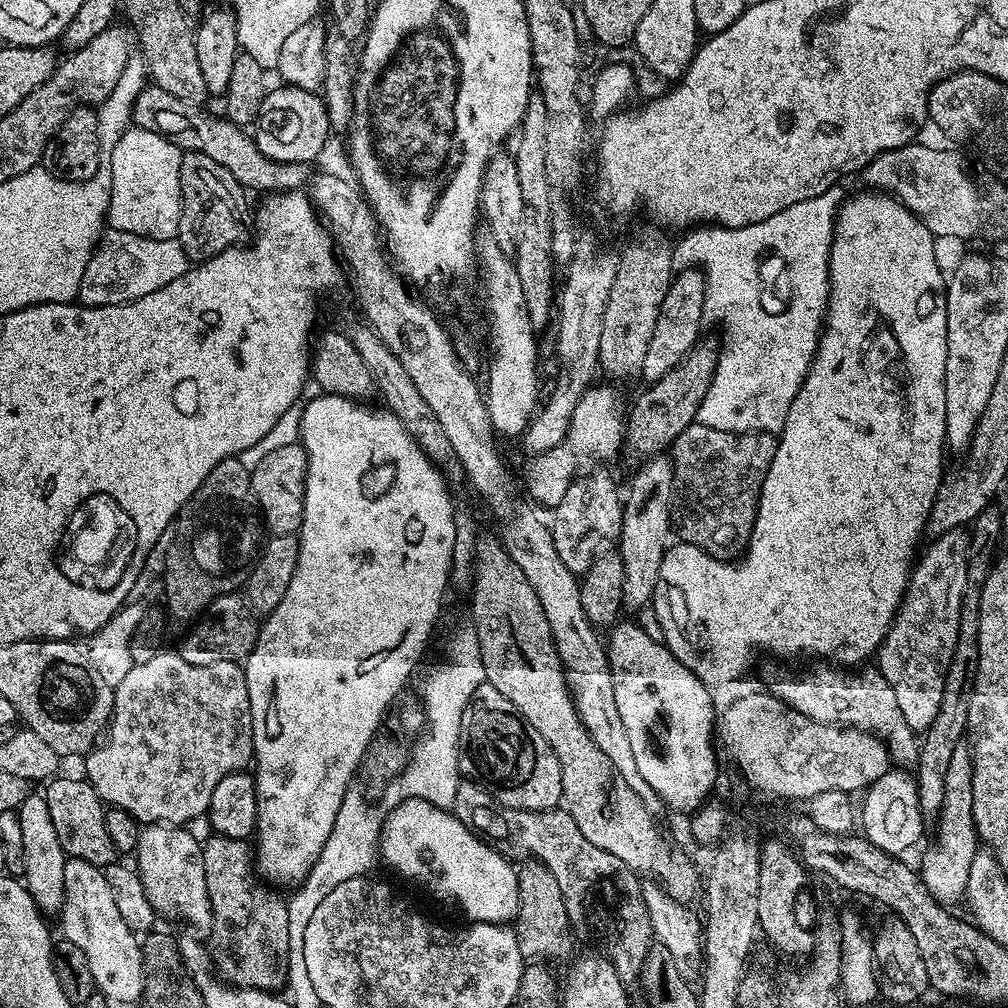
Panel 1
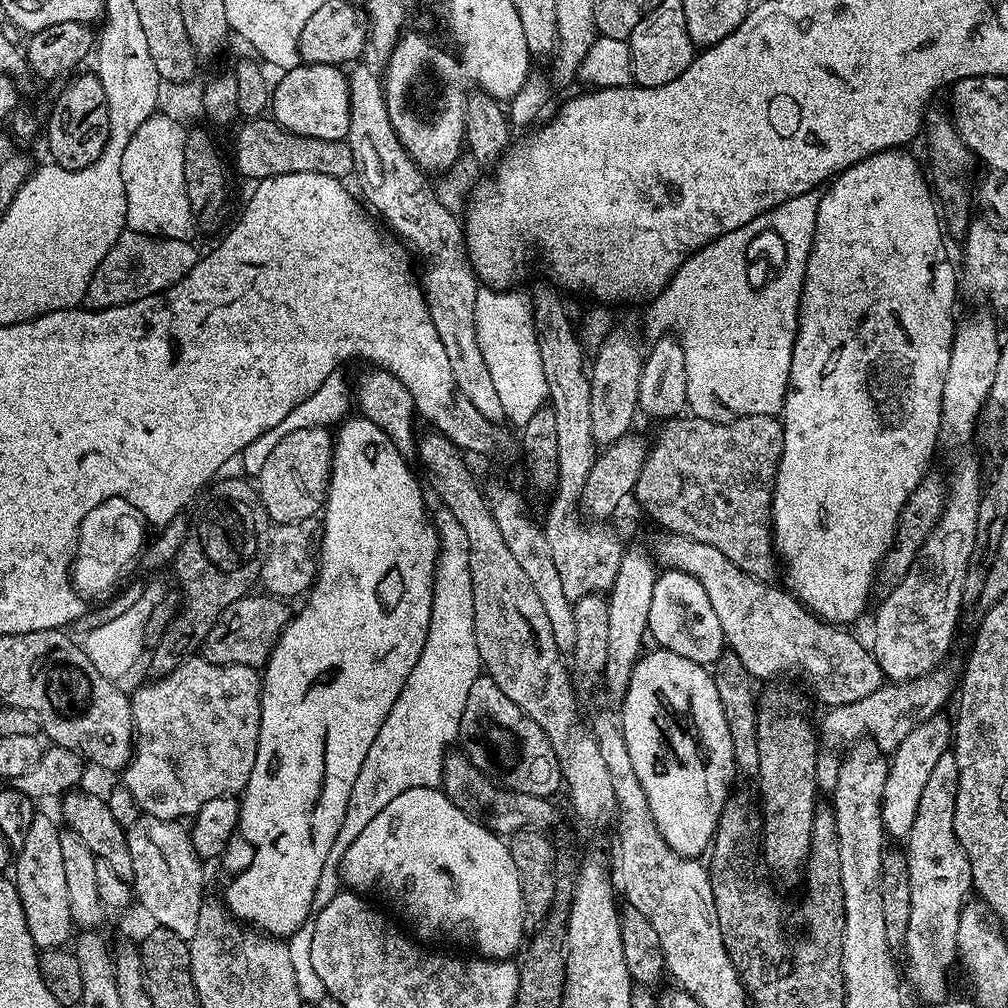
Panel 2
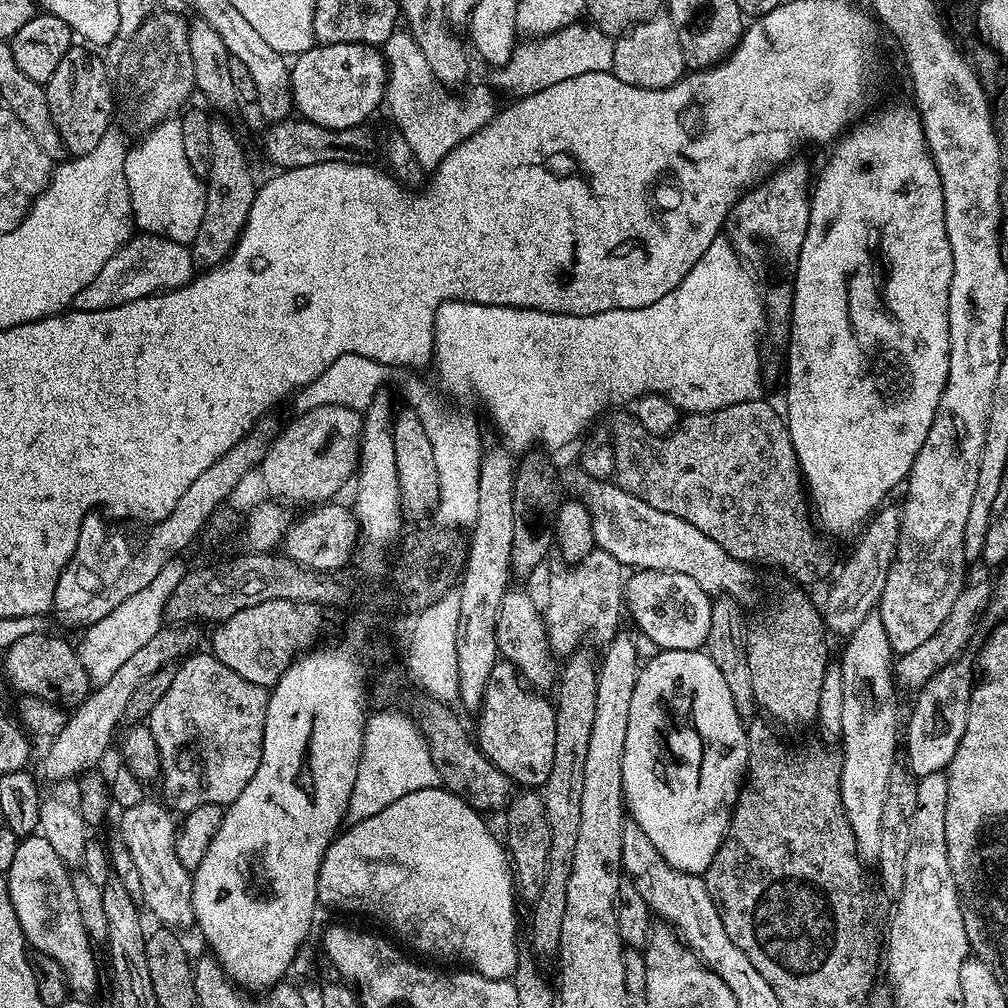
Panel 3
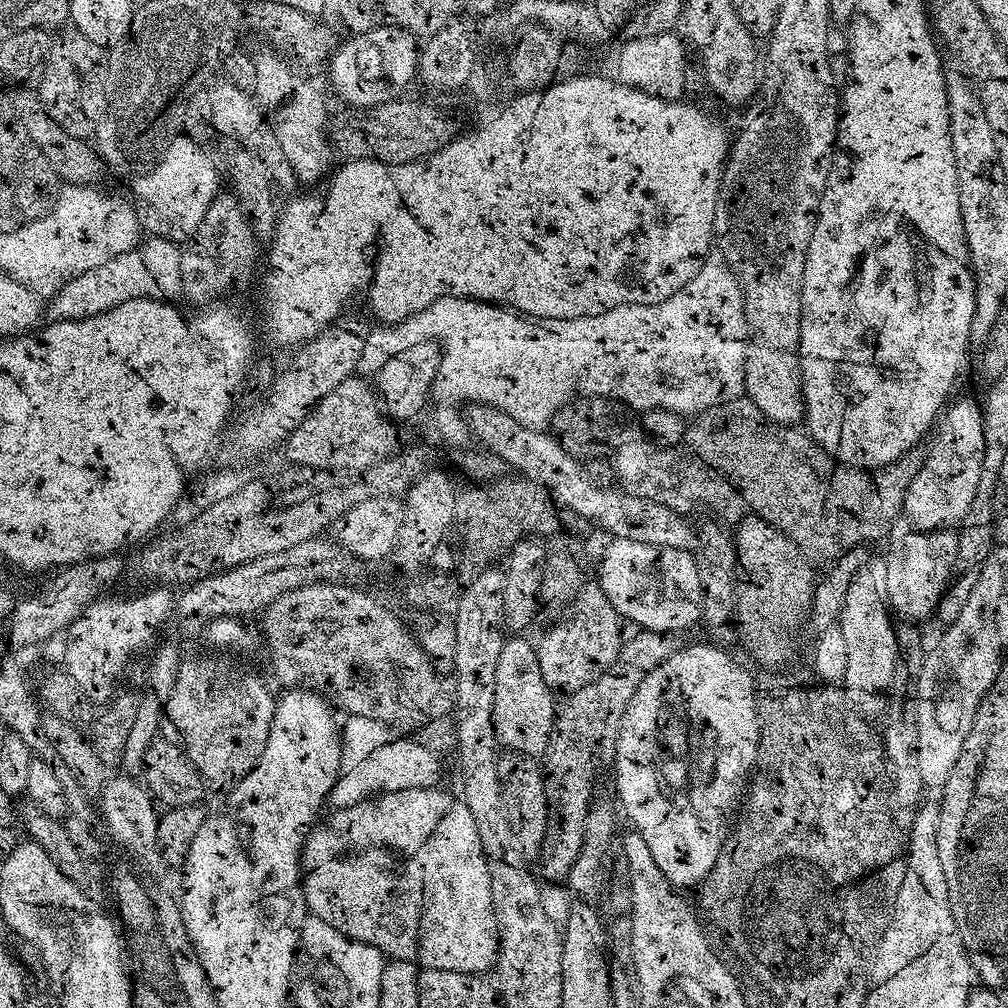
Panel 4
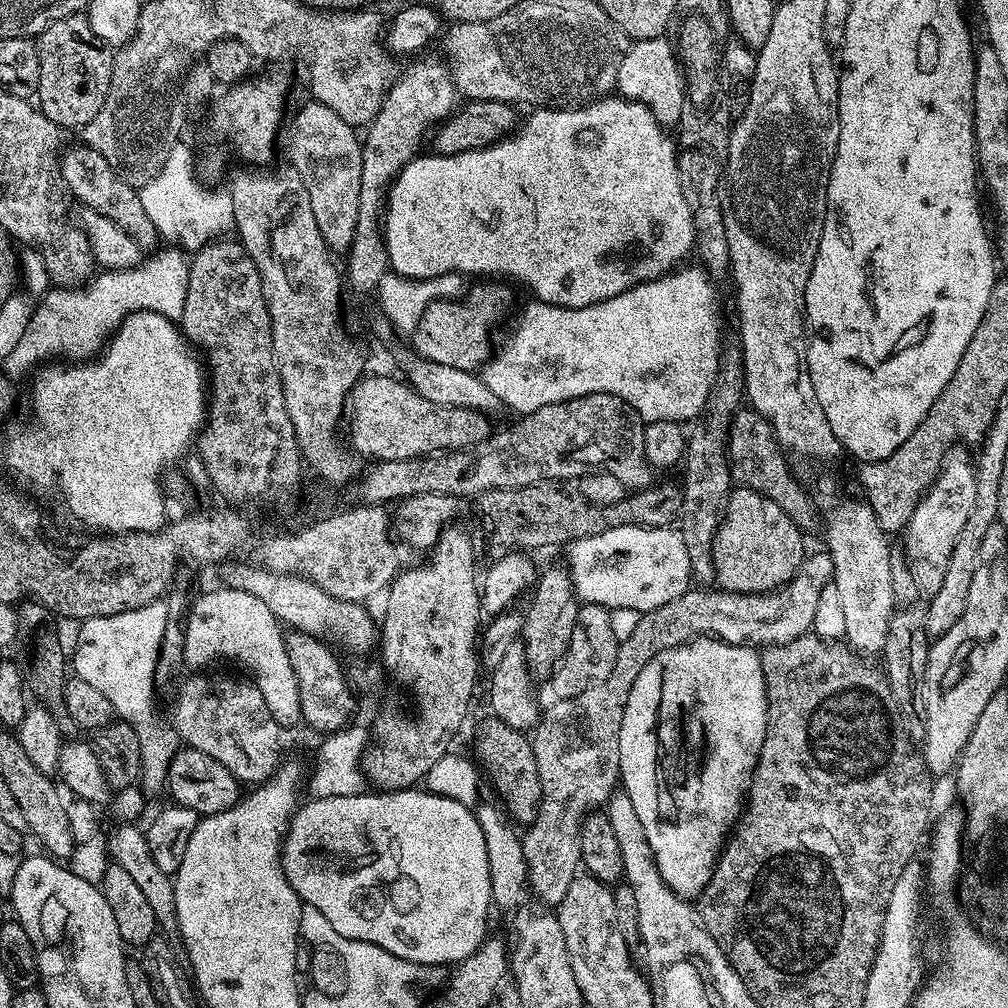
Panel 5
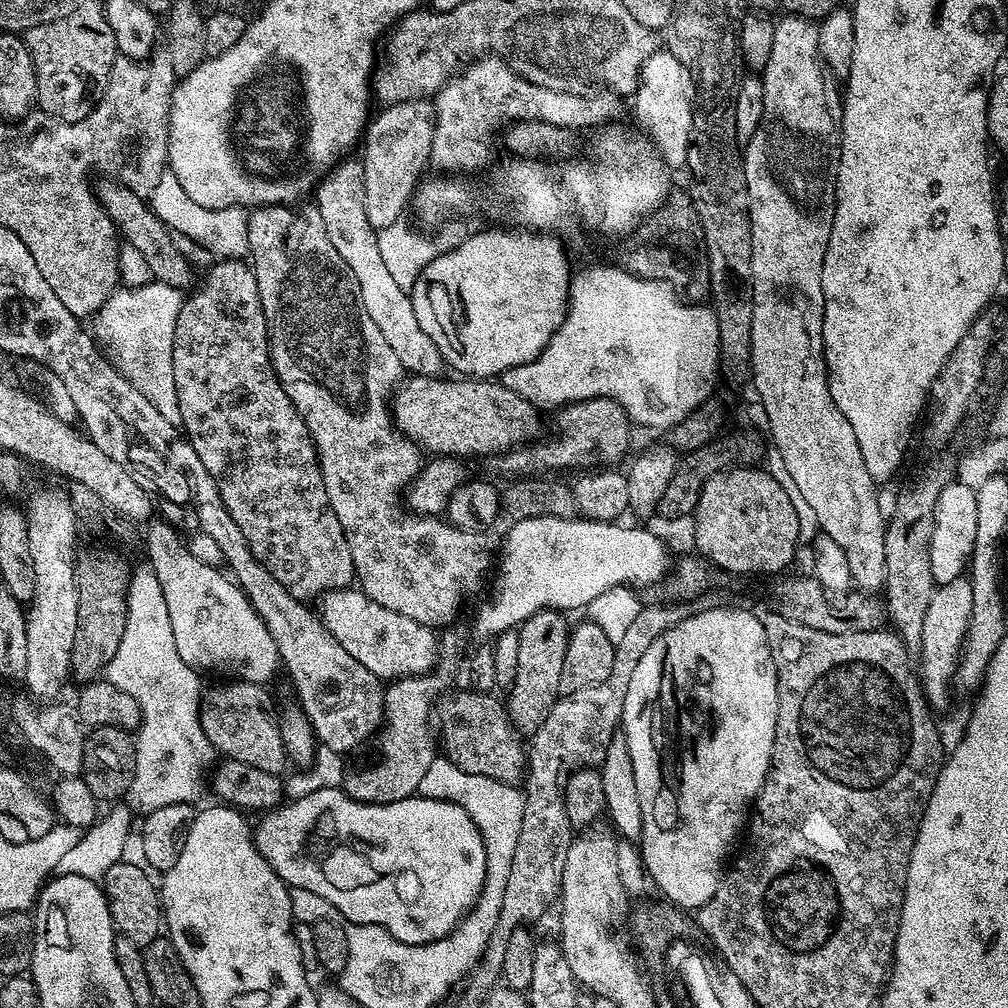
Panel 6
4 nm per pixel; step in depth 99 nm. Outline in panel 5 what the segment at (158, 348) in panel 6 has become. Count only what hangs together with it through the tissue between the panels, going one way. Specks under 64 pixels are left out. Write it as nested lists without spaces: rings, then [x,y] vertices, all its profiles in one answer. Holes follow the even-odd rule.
[[[164,246],[164,249],[162,248],[153,251],[149,255],[153,255],[149,260],[148,257],[141,259],[140,263],[134,265],[133,268],[114,270],[113,272],[101,271],[99,273],[101,276],[99,274],[93,275],[87,282],[74,288],[49,287],[37,299],[41,300],[37,302],[36,308],[34,304],[31,309],[26,330],[22,334],[22,338],[18,338],[18,346],[14,346],[14,350],[10,350],[7,360],[3,361],[3,371],[9,377],[17,378],[16,376],[22,375],[23,372],[29,371],[28,373],[31,373],[34,366],[41,362],[47,361],[49,358],[59,357],[56,356],[59,352],[65,352],[68,355],[65,357],[68,358],[95,357],[107,345],[108,337],[116,331],[116,327],[125,323],[128,316],[135,312],[153,312],[154,314],[162,314],[170,321],[179,321],[182,306],[186,306],[190,260],[179,247]]]

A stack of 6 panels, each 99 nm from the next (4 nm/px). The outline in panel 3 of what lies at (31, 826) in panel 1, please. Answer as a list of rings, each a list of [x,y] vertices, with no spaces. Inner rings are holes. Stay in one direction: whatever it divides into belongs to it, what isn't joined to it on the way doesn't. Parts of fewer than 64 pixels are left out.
[[[33,834],[19,841],[6,879],[10,902],[14,906],[14,914],[18,914],[25,941],[37,953],[49,955],[58,962],[73,993],[88,994],[84,992],[94,991],[100,984],[100,968],[96,965],[97,949],[82,924],[71,885],[69,865],[58,858],[44,836]]]

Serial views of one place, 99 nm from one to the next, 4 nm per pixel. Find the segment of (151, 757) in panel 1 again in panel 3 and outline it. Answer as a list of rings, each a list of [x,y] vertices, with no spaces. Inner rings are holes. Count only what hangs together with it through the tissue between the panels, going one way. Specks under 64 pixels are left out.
[[[189,655],[177,667],[174,682],[170,682],[170,690],[158,698],[158,706],[154,706],[146,721],[148,729],[154,734],[160,755],[160,776],[164,780],[162,800],[176,814],[207,804],[233,804],[238,794],[248,788],[250,778],[254,778],[258,762],[262,762],[262,738],[266,726],[269,689],[254,686],[254,682],[246,682],[242,674],[234,674],[230,666],[222,666],[222,662],[218,662],[214,655],[198,655]]]

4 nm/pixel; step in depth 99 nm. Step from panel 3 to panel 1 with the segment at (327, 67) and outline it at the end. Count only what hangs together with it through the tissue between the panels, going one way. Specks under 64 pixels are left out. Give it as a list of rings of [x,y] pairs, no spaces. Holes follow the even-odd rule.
[[[291,86],[273,87],[264,96],[262,110],[254,125],[254,139],[266,158],[278,162],[304,164],[315,161],[315,156],[328,140],[328,105],[323,95],[315,91]]]

